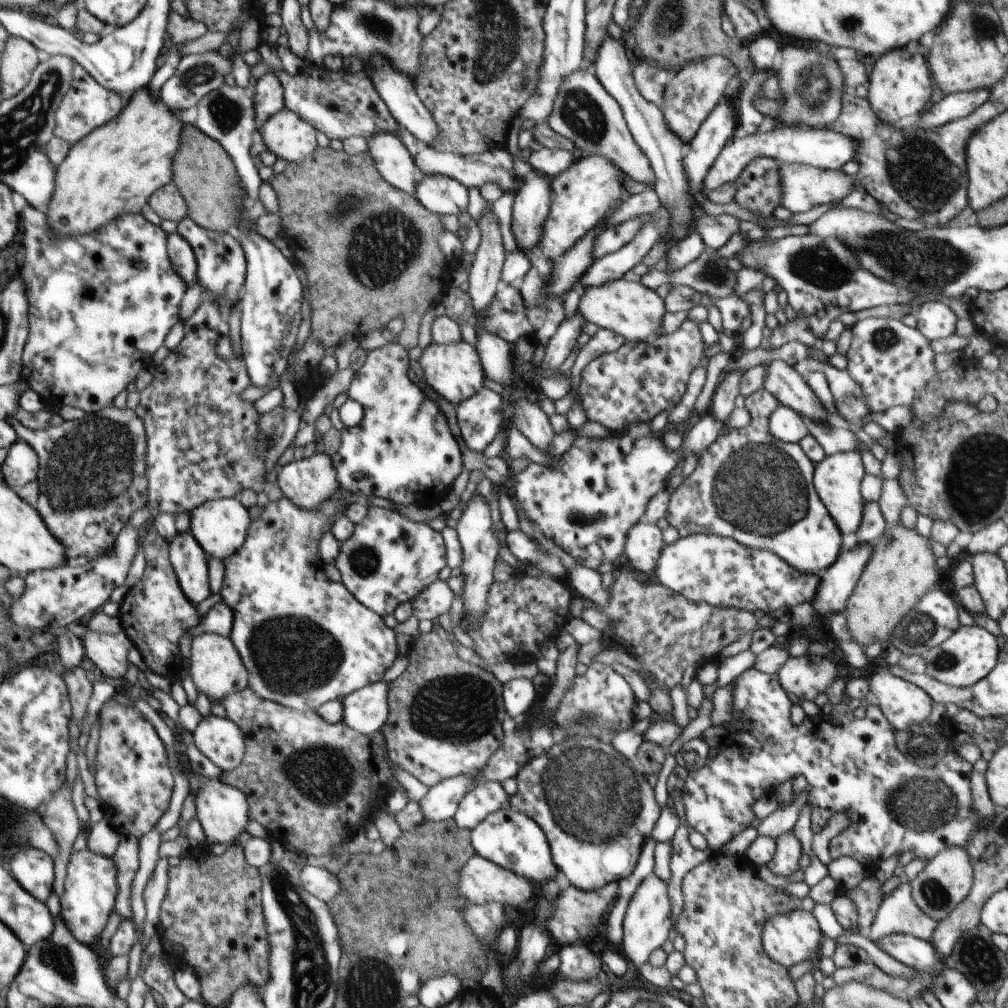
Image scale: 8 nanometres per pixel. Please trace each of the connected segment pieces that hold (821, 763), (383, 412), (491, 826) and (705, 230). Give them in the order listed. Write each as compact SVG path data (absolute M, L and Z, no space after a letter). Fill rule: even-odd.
M754 668L745 670L740 676L737 676L734 680L734 689L732 690L732 708L734 708L734 716L733 720L736 720L738 724L740 722L746 722L748 724L748 730L734 730L732 734L728 734L726 737L726 741L723 745L719 746L718 754L714 758L708 759L704 766L701 769L694 770L688 773L688 776L685 780L684 792L682 792L682 802L685 804L685 812L686 812L686 822L688 822L688 826L692 826L694 830L697 830L700 834L703 834L708 842L708 847L712 852L720 852L722 846L727 842L730 842L732 838L735 838L740 832L743 832L750 826L754 818L754 811L752 811L752 806L754 803L762 797L764 793L770 793L775 790L779 784L782 782L786 782L786 780L791 780L792 778L796 778L796 776L804 776L806 778L808 784L810 784L810 794L808 794L807 802L810 803L810 808L812 808L811 815L811 829L814 834L818 834L821 832L826 824L828 824L828 820L830 820L831 816L834 814L838 814L838 812L844 812L848 818L852 821L852 824L844 830L841 834L838 834L837 837L833 838L830 841L830 856L833 859L837 859L844 856L854 856L857 857L862 864L865 865L866 873L872 874L874 869L878 866L878 864L890 858L891 856L900 856L906 857L909 855L910 857L915 857L916 860L932 860L933 856L936 856L938 851L951 846L957 845L962 846L966 849L968 846L968 842L970 842L970 838L976 834L976 832L980 832L982 830L982 822L980 822L980 816L974 812L974 808L972 808L972 789L971 789L971 772L973 770L973 764L970 764L967 760L964 760L961 756L958 756L952 749L950 749L947 739L943 734L942 723L937 723L930 726L931 724L926 720L923 721L922 724L913 724L910 725L910 730L912 731L912 736L908 742L908 748L910 751L914 751L917 747L919 748L918 752L914 752L914 754L918 754L918 756L914 756L916 758L916 764L914 762L910 762L906 756L896 747L896 741L894 740L894 731L892 724L886 720L886 716L882 710L880 710L879 706L868 704L866 708L866 714L864 714L864 718L858 718L855 720L847 721L841 726L834 726L828 722L826 717L823 717L822 714L818 714L816 716L808 716L806 715L804 720L800 722L800 724L792 724L792 720L789 716L789 707L790 700L788 699L788 694L784 692L784 688L780 686L780 682L777 679L777 673L774 674L764 674L764 672L758 672L758 670L754 670ZM926 758L934 758L935 766L934 768L920 768L921 764L924 766L926 762Z
M398 342L368 353L347 395L363 406L362 422L341 430L340 450L331 457L338 482L347 493L381 496L393 503L444 501L464 468L456 439L438 404L408 378L409 357Z
M511 806L488 814L488 818L484 818L476 828L471 830L471 843L475 852L482 858L506 870L512 870L530 882L544 884L548 880L554 880L558 874L558 867L554 864L550 845L542 828L532 818L514 810Z
M708 213L698 214L693 222L693 229L700 234L706 247L719 250L732 238L732 234L738 230L739 221L732 215L722 214L718 216Z

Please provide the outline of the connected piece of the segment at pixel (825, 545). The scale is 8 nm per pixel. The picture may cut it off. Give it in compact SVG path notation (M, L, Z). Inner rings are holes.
M763 388L756 390L754 394L750 394L750 396L746 397L745 407L748 408L748 412L751 414L750 424L744 428L729 429L726 434L718 436L718 438L700 454L696 469L690 476L685 477L682 484L672 492L665 519L668 520L669 526L678 530L681 537L690 536L691 534L696 533L707 533L732 538L748 548L774 552L776 556L780 556L784 562L788 562L788 564L790 564L793 569L796 568L798 572L804 572L804 574L818 574L820 576L827 568L830 568L830 566L836 562L836 559L841 552L842 534L836 521L830 516L828 509L824 506L824 503L820 500L820 497L816 492L813 483L815 463L810 461L799 443L782 442L782 440L774 438L774 436L768 432L768 418L772 416L772 412L780 405L781 403L779 400L774 398L770 392Z

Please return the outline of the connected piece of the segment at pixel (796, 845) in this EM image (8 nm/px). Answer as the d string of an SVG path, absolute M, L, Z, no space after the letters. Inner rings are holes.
M794 832L777 834L776 850L768 868L776 876L790 876L799 869L799 860L802 856L802 845Z

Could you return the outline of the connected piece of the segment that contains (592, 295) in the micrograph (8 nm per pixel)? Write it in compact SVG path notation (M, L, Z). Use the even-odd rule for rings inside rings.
M620 279L604 286L590 286L586 290L581 290L581 299L578 304L578 312L582 314L586 321L594 322L599 328L605 328L620 334L625 342L648 342L658 337L658 330L662 328L662 318L666 314L665 302L656 291L646 288L641 282L628 282Z

